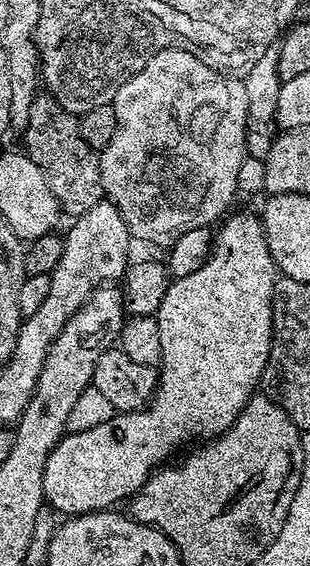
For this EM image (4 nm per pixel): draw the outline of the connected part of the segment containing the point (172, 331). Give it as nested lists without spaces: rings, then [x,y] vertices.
[[[242,211],[239,215],[227,214],[221,220],[222,228],[216,231],[212,239],[212,250],[209,257],[196,269],[196,273],[188,273],[188,277],[174,279],[170,287],[164,293],[164,301],[160,301],[160,309],[156,316],[160,325],[160,349],[162,350],[162,361],[158,371],[158,388],[154,391],[154,398],[150,400],[147,407],[141,411],[124,411],[116,413],[104,425],[96,425],[96,429],[84,429],[83,431],[71,431],[63,435],[61,441],[52,449],[48,457],[48,465],[44,465],[44,491],[43,500],[53,507],[55,512],[62,517],[74,517],[70,515],[86,515],[89,511],[102,511],[113,503],[129,500],[130,496],[139,491],[146,484],[150,475],[159,470],[167,462],[166,459],[181,443],[189,439],[202,439],[198,441],[209,441],[229,429],[236,421],[236,417],[244,409],[244,405],[259,390],[264,365],[268,361],[270,352],[270,338],[272,337],[272,289],[276,278],[274,256],[268,249],[268,241],[264,237],[261,218],[257,214],[249,215]]]

